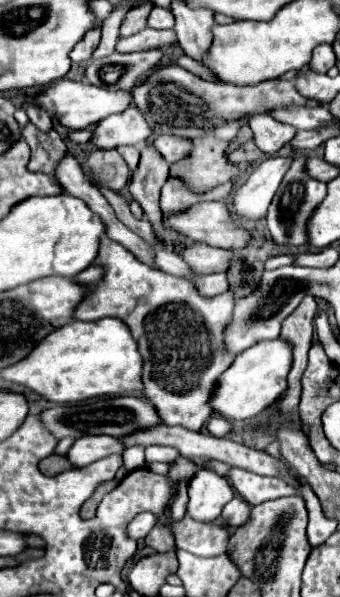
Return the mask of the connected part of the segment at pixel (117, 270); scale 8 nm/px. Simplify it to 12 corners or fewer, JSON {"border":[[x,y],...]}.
{"border":[[106,236],[74,319],[124,320],[144,394],[198,432],[232,294],[142,264]]}

